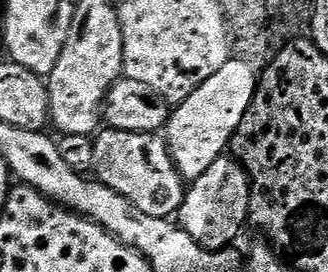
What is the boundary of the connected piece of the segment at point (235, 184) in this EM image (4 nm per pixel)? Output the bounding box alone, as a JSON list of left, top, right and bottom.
[176,157,250,251]

